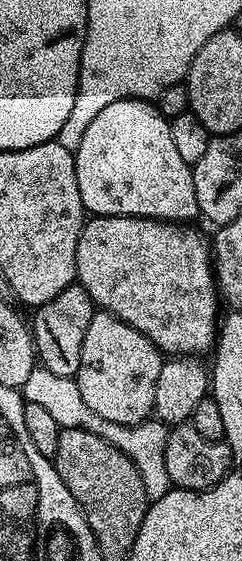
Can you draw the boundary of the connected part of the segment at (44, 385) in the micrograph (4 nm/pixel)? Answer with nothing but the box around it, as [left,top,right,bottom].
[22,365,173,500]

